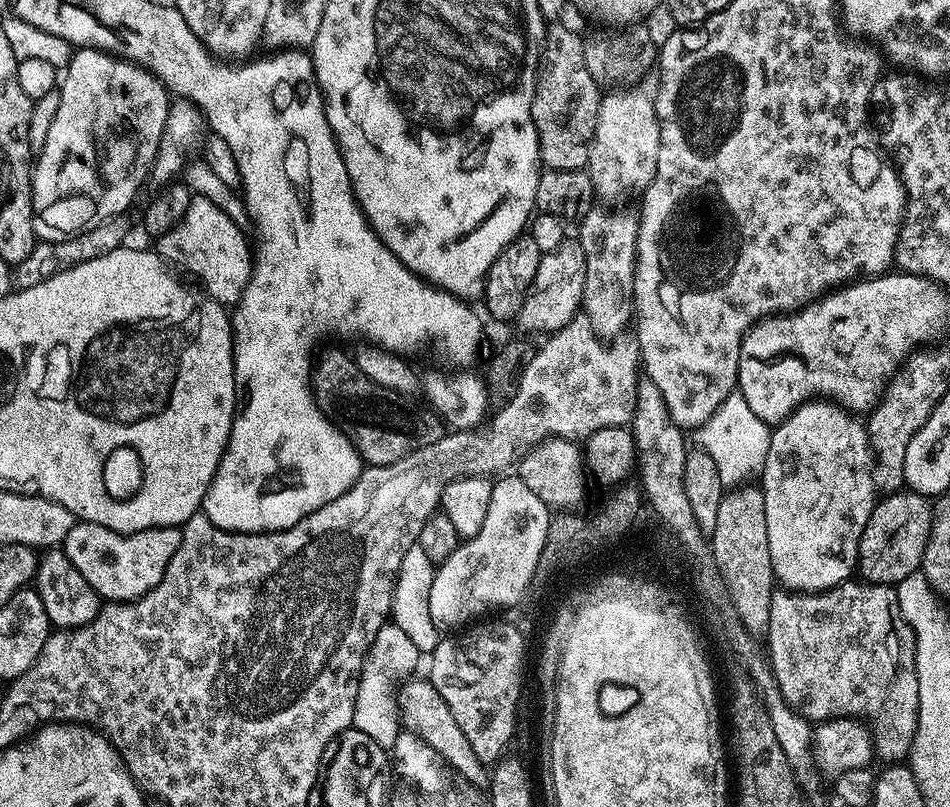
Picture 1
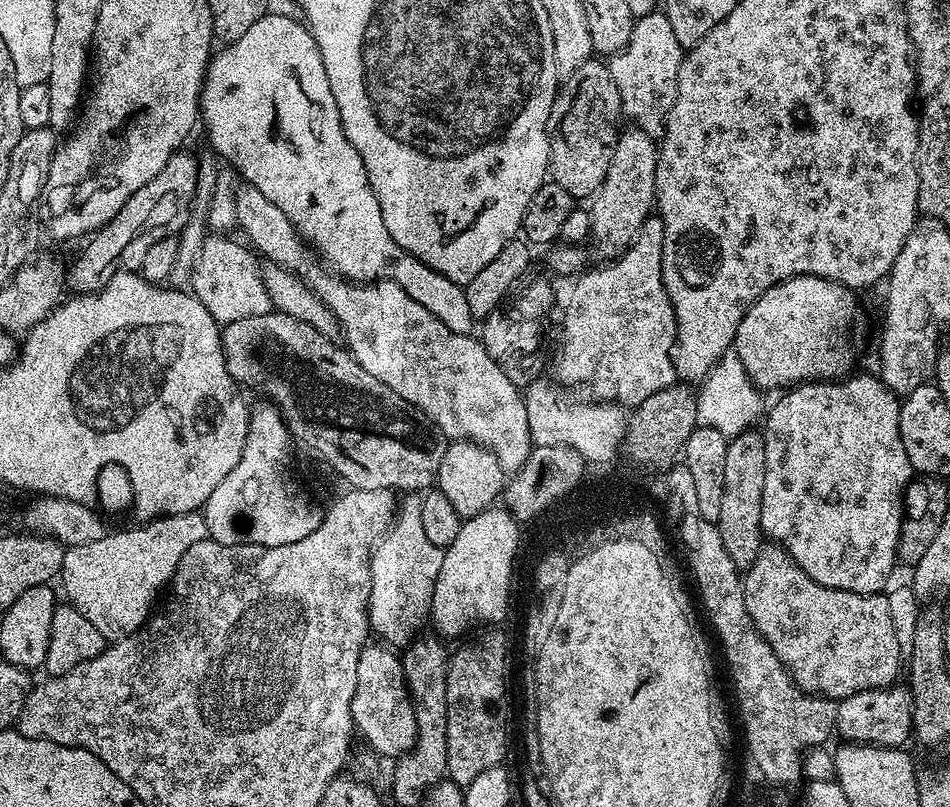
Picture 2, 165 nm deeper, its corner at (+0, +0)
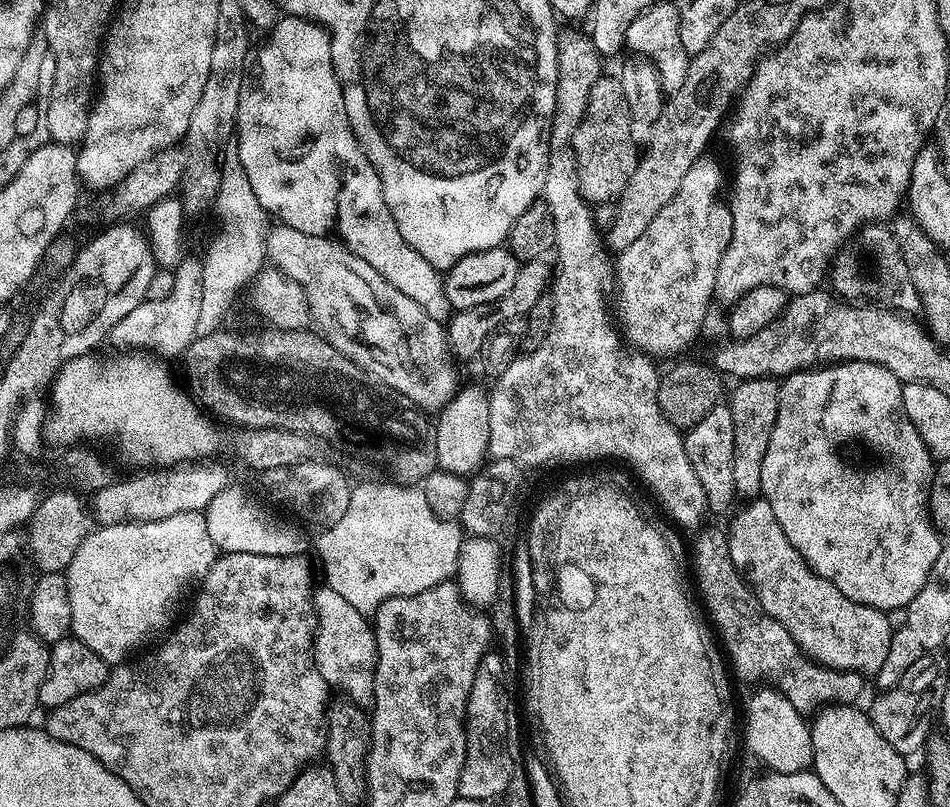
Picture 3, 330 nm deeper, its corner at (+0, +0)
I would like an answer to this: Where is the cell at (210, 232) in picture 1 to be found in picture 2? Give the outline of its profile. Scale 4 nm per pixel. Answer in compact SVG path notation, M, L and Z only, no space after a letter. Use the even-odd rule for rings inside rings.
M224 234L209 235L190 277L191 291L221 326L238 322L238 318L261 316L274 308L263 282L261 261L256 261L257 253L243 243L240 245L238 241L228 239L232 238Z

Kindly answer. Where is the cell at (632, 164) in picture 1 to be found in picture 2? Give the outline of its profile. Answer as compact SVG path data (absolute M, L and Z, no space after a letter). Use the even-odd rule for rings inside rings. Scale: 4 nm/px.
M663 11L648 12L637 19L632 26L630 40L621 52L613 52L606 63L614 86L618 86L620 107L633 125L651 132L653 137L664 135L666 114L672 108L678 86L678 70L684 61L685 45L674 38L674 29L665 18Z

